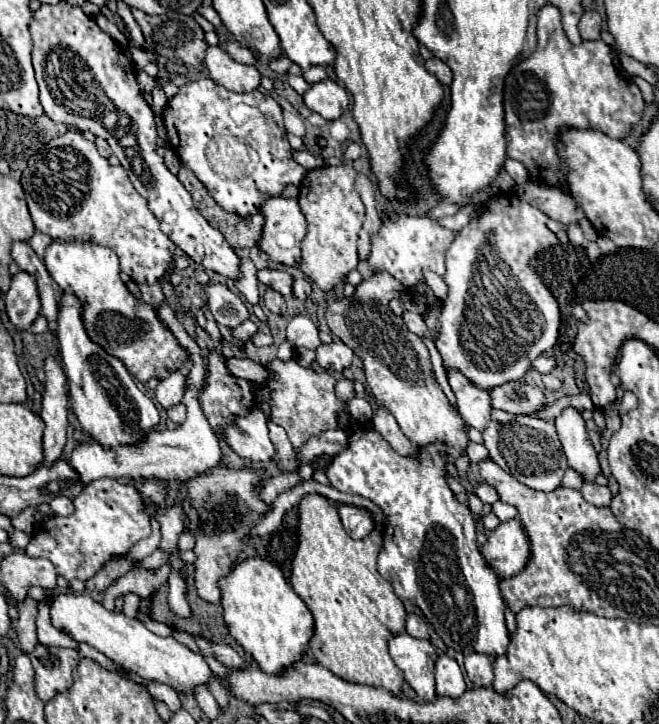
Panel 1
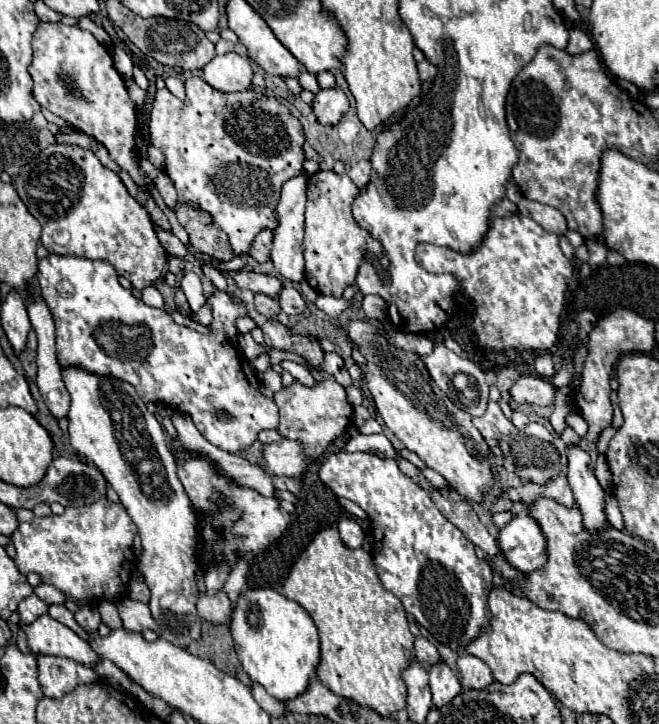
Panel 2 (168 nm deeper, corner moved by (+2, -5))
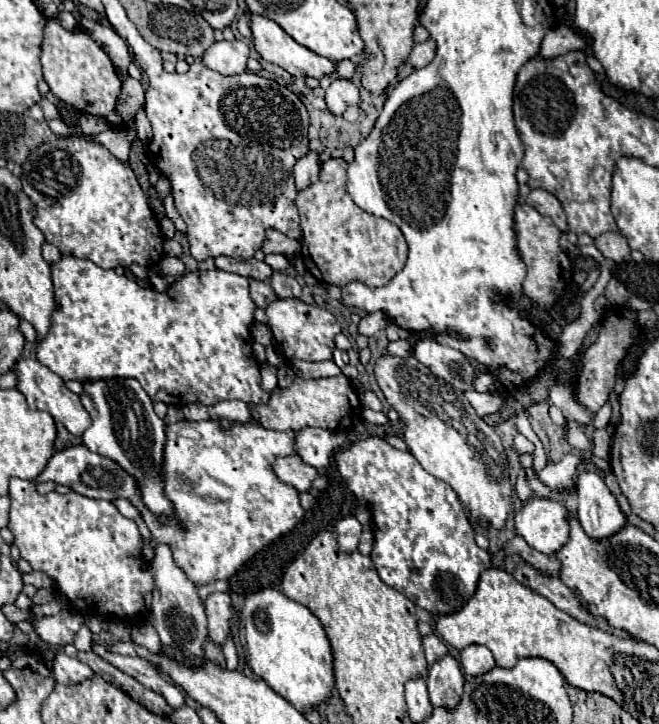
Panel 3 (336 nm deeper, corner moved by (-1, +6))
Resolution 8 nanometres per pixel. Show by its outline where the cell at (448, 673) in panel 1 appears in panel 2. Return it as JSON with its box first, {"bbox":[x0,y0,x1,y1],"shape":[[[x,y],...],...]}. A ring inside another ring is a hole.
{"bbox":[429,661,461,707],"shape":[[[439,661],[439,663],[435,663],[435,665],[429,667],[429,685],[431,685],[435,707],[443,707],[455,695],[461,693],[459,679],[451,671],[451,667],[445,665],[443,661]]]}

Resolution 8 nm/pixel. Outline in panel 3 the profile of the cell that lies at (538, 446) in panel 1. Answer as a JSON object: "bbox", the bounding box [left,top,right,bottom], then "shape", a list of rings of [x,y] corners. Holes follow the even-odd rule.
{"bbox":[464,390,504,416],"shape":[[[470,390],[470,392],[464,392],[464,396],[468,398],[468,402],[472,404],[472,408],[476,410],[478,416],[494,414],[504,406],[504,402],[498,396],[492,396],[492,394],[486,394],[486,392],[478,394],[476,390]]]}

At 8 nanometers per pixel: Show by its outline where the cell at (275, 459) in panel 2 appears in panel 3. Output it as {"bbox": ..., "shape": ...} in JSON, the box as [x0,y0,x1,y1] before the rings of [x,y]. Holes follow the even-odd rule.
{"bbox":[296,428,348,468],"shape":[[[306,428],[298,430],[296,452],[298,456],[316,468],[326,468],[332,462],[332,456],[342,450],[348,442],[344,432],[330,432],[324,428]]]}

